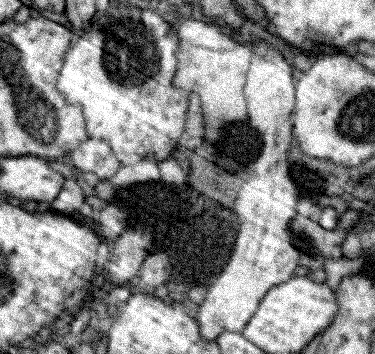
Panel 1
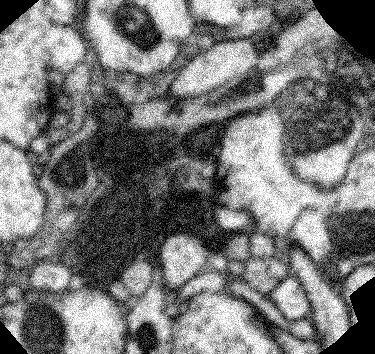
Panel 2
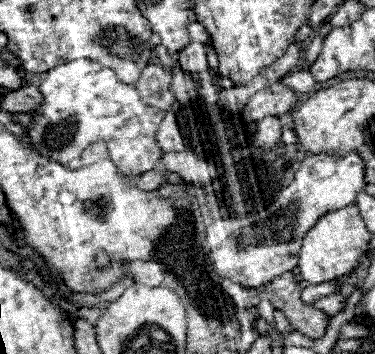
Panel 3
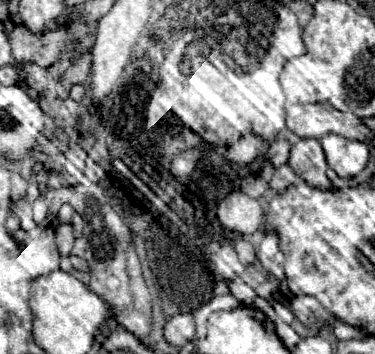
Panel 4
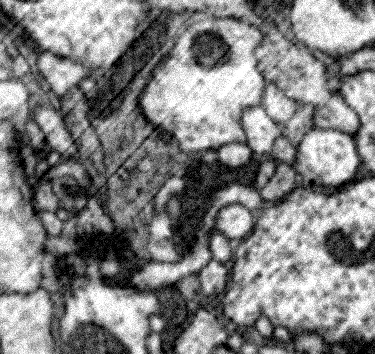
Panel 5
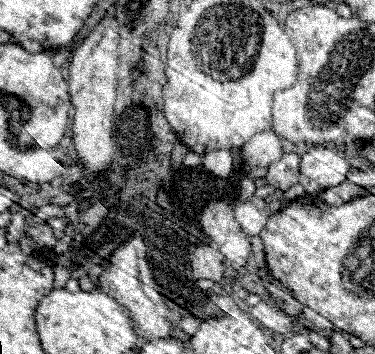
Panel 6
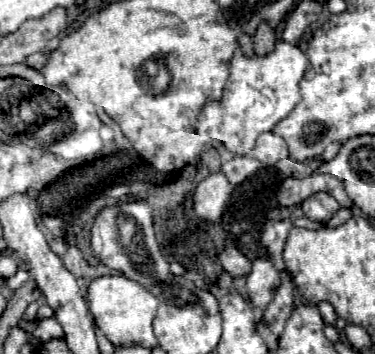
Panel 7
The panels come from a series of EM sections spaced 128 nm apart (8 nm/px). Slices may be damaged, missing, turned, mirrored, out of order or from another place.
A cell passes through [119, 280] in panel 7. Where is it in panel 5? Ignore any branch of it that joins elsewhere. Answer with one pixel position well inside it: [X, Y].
[24, 324]

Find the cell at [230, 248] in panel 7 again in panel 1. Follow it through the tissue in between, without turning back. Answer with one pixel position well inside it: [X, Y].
[155, 271]

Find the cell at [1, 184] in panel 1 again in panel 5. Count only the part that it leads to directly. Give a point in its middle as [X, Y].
[329, 157]

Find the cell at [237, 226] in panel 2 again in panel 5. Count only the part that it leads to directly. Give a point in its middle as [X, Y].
[234, 155]

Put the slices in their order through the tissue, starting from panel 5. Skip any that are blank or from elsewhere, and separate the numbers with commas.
5, 4, 2, 6, 1, 3, 7

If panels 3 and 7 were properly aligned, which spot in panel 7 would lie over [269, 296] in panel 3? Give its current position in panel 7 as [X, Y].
[72, 245]

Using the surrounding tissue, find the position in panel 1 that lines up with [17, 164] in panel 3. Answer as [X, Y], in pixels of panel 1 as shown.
[149, 10]

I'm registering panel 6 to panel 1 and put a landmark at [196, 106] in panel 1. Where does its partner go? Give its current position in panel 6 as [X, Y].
[165, 96]

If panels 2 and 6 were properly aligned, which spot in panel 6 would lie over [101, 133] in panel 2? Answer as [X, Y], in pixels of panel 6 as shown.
[97, 221]

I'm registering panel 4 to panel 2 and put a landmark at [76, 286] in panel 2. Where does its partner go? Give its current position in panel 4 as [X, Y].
[196, 314]

